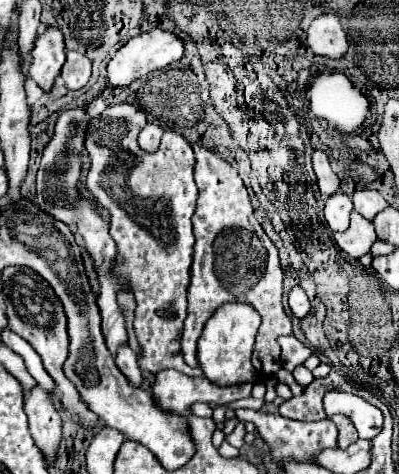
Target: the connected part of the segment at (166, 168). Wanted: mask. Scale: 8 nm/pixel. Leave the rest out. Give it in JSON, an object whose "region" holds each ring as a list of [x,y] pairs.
{"region":[[[111,104],[105,108],[101,116],[89,120],[85,150],[91,158],[91,170],[85,178],[85,188],[91,192],[95,202],[109,210],[111,214],[111,238],[117,244],[117,258],[113,264],[113,276],[119,278],[121,284],[127,284],[135,298],[135,336],[141,348],[141,356],[137,360],[143,372],[157,374],[165,368],[175,368],[187,376],[203,376],[201,370],[191,368],[183,360],[183,352],[179,348],[179,336],[183,330],[183,320],[187,316],[187,286],[189,286],[189,266],[193,256],[193,232],[191,232],[191,216],[195,212],[197,186],[193,180],[193,164],[195,156],[191,144],[177,132],[167,130],[161,138],[161,146],[155,154],[145,154],[137,146],[137,136],[143,124],[147,124],[147,114],[135,104]]]}

